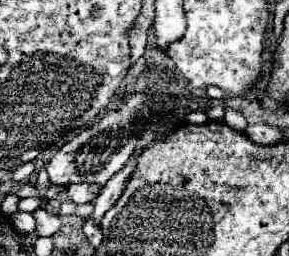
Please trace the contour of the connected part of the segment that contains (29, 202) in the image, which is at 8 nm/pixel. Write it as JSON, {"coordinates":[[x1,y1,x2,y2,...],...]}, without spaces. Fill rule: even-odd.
{"coordinates":[[41,197,24,198,24,199,21,199,19,202,19,211,25,211,25,212,31,213,43,204,48,204,47,199,41,198]]}

